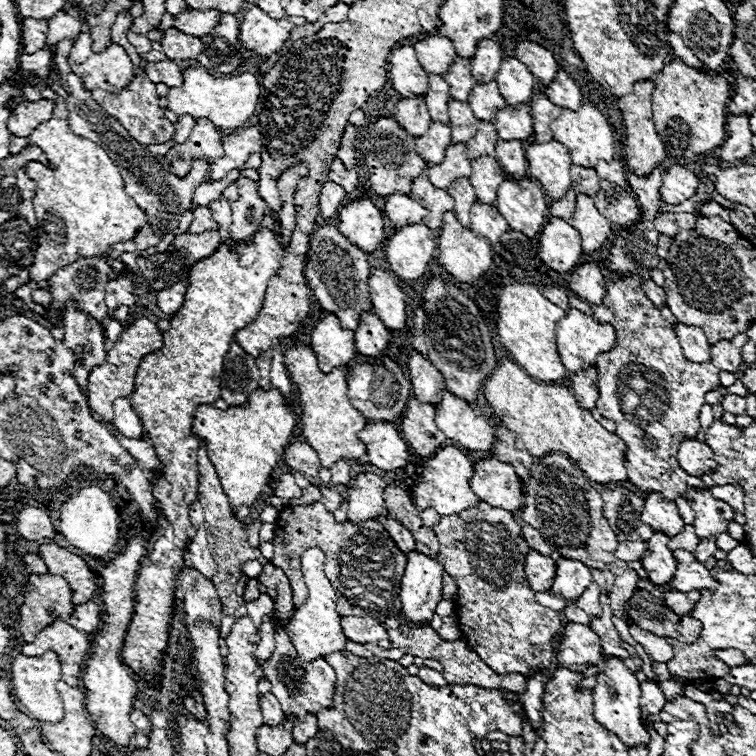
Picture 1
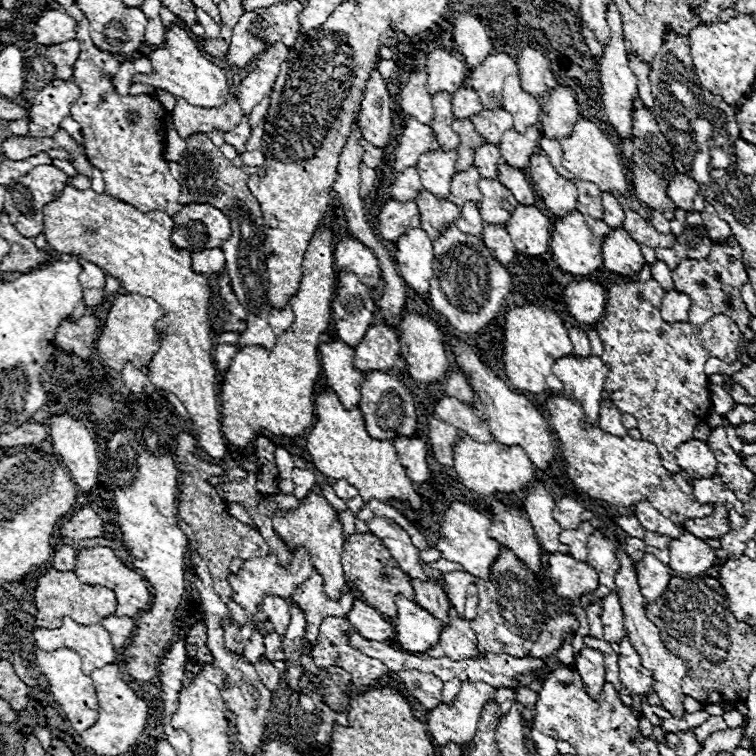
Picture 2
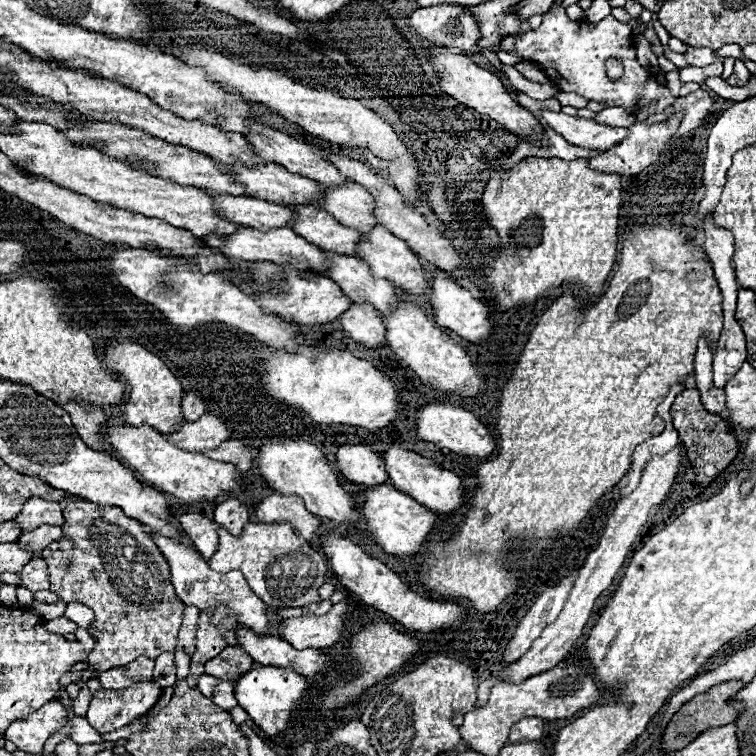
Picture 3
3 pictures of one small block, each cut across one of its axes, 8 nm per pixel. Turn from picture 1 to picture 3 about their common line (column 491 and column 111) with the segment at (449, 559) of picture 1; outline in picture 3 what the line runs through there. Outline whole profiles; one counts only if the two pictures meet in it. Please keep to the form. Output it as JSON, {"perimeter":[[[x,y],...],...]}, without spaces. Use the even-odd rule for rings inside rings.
{"perimeter":[[[82,498],[68,500],[66,504],[66,522],[62,524],[64,540],[52,542],[40,552],[48,564],[50,572],[50,590],[56,590],[64,602],[82,602],[90,606],[96,614],[94,622],[88,626],[88,632],[94,636],[96,646],[88,656],[88,662],[96,666],[98,672],[134,662],[136,656],[144,654],[156,658],[162,652],[174,652],[176,636],[182,624],[184,602],[176,596],[170,582],[170,570],[166,558],[160,554],[156,544],[144,526],[128,518],[122,508],[100,506]]]}

